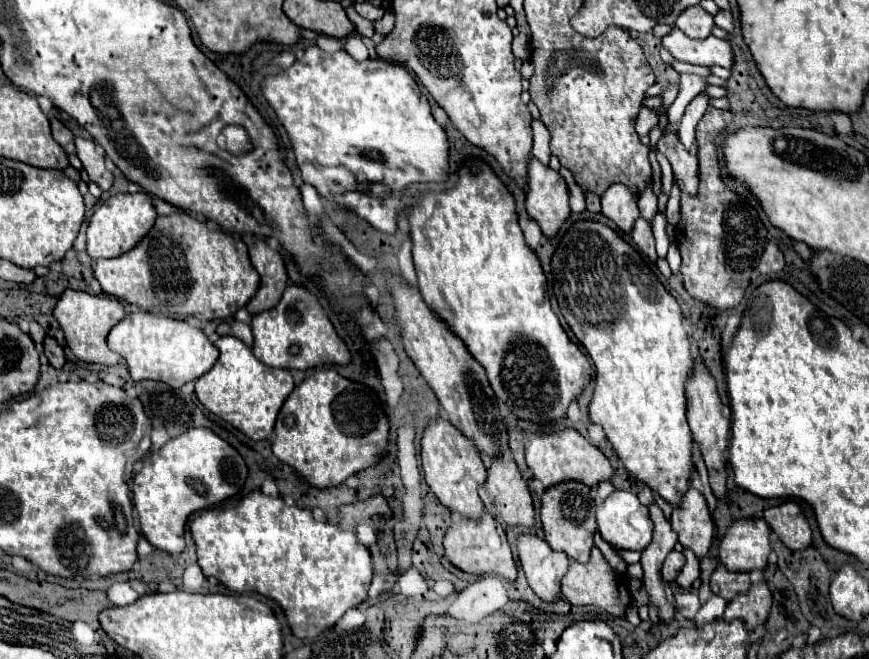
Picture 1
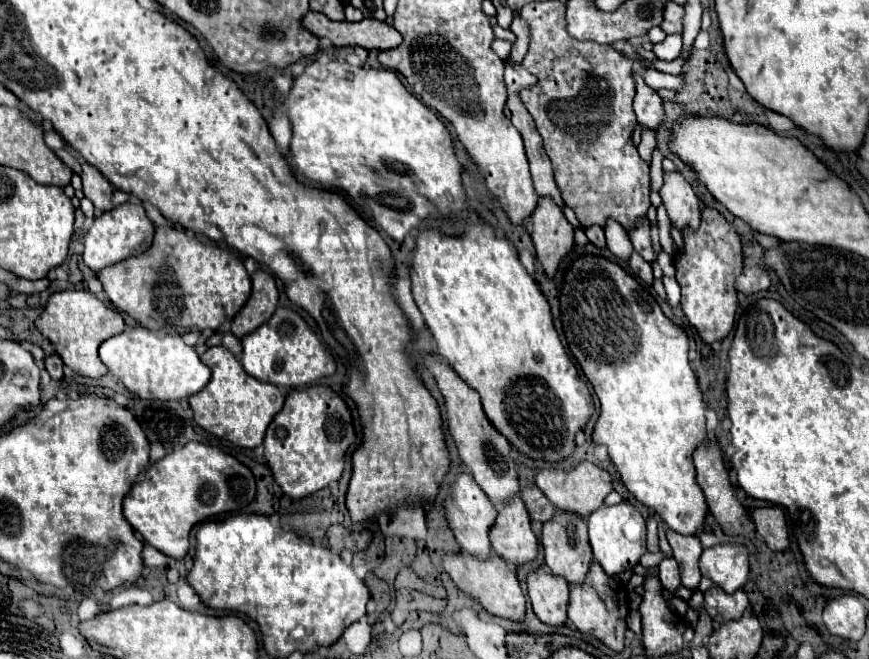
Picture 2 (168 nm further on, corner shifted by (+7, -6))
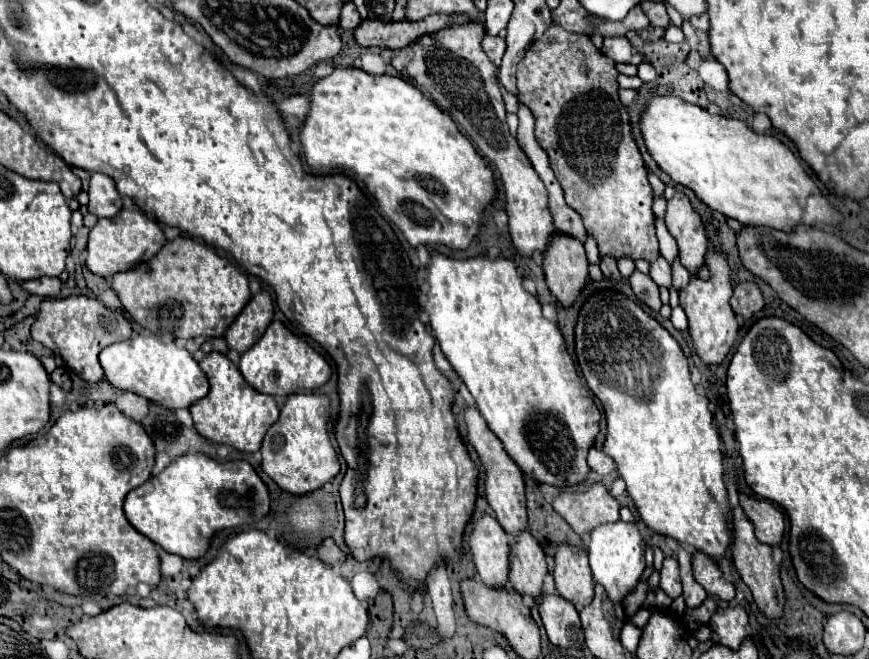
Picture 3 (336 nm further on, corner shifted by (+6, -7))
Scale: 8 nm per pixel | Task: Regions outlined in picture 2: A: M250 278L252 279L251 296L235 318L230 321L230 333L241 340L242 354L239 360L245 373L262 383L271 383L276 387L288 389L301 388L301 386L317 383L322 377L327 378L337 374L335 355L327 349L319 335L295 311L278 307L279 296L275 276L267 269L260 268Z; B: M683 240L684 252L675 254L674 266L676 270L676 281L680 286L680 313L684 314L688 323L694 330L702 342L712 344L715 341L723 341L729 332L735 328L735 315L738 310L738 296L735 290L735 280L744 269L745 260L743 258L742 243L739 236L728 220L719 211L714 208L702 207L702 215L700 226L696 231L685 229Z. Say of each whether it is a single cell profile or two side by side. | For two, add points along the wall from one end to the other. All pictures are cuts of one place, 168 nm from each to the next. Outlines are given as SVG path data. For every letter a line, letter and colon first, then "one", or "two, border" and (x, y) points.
A: two, border (278, 307), (265, 322), (246, 334), (241, 340)
B: one

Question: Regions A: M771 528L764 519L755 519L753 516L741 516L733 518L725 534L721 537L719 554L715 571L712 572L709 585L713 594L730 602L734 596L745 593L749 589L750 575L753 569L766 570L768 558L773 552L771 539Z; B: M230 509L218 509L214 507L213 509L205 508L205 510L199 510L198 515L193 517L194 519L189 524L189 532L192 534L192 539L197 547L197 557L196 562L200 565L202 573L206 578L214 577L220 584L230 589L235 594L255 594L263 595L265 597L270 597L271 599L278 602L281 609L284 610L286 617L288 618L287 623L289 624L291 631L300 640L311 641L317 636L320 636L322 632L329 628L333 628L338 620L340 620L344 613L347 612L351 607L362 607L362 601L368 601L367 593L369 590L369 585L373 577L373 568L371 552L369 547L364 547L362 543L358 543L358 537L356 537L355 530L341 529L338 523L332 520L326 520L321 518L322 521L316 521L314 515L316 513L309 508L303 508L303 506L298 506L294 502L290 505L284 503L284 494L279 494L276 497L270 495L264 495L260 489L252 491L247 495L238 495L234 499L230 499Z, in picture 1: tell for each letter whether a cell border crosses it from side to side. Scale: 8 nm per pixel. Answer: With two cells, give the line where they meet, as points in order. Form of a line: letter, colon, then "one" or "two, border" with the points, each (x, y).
A: two, border (719, 564), (721, 563), (728, 569), (745, 569), (748, 572)
B: one

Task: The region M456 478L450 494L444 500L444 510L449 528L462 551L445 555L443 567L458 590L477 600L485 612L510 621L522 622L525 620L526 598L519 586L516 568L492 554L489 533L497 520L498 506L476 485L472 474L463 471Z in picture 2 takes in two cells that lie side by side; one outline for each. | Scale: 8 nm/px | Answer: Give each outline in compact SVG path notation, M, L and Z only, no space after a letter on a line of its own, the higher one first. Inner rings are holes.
M467 471L460 472L452 484L450 494L444 500L447 522L460 549L476 556L476 559L487 559L492 555L490 529L497 520L498 506L495 506L481 488L476 485L474 477Z
M462 550L457 554L445 555L443 567L458 590L477 600L485 612L510 621L525 620L526 598L519 586L516 568L509 566L501 557L492 554L487 559L476 559L476 556Z

